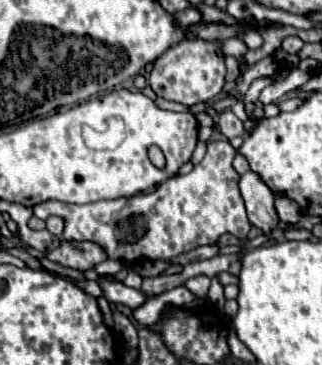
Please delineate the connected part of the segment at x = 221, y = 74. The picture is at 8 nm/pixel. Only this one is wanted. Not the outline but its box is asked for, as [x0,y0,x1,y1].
[148,38,226,106]

